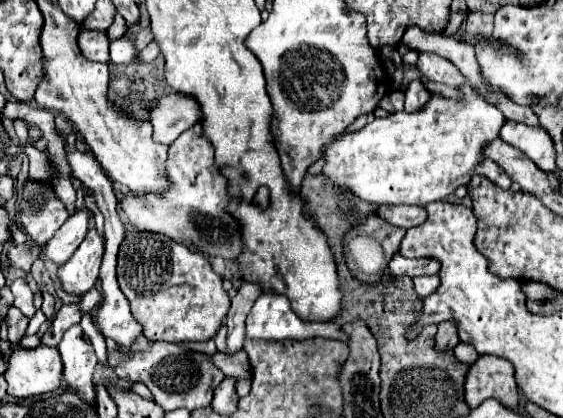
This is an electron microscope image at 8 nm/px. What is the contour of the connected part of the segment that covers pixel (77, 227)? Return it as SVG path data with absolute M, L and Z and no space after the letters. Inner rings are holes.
M88 209L70 215L70 219L54 233L54 237L44 245L44 255L56 265L64 265L78 245L84 241L84 233L88 231L88 221L92 213Z

